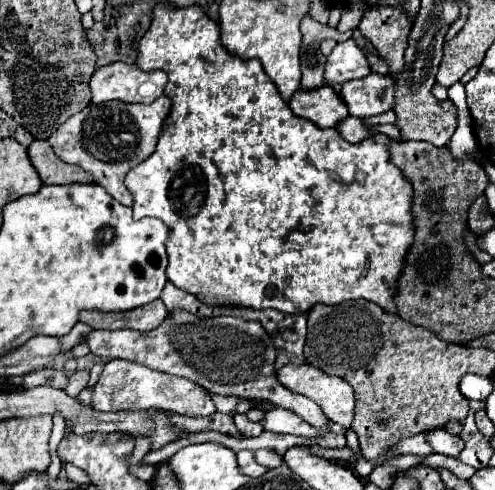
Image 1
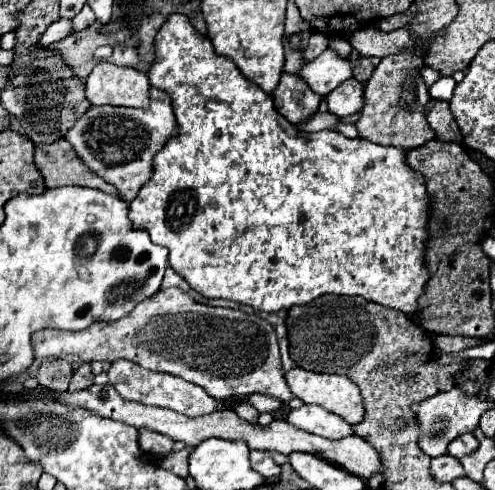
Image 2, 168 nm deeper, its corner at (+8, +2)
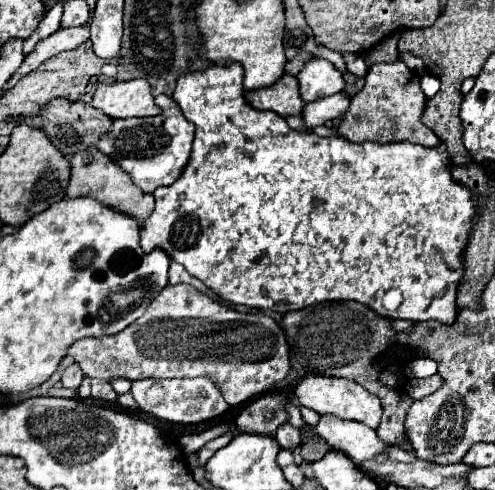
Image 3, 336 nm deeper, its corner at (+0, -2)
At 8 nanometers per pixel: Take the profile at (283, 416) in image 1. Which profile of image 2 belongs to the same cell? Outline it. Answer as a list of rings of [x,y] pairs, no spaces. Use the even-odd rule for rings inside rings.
[[[304,404],[302,408],[290,410],[286,416],[286,422],[304,432],[310,432],[322,438],[332,438],[332,440],[340,440],[352,434],[352,428],[348,422],[314,404]]]

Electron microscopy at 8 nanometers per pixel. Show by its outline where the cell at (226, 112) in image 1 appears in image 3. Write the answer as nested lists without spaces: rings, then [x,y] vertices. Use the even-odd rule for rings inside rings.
[[[230,64],[230,66],[210,66],[204,72],[184,74],[178,78],[174,100],[180,106],[182,114],[196,126],[196,138],[192,146],[190,162],[184,170],[184,174],[170,186],[160,186],[154,192],[156,208],[150,214],[148,222],[144,224],[140,232],[140,246],[144,252],[152,250],[164,250],[172,260],[182,264],[188,274],[202,280],[208,288],[212,288],[216,294],[220,294],[226,302],[232,304],[244,304],[260,310],[274,310],[274,312],[290,312],[290,310],[302,310],[310,304],[318,302],[332,302],[332,300],[356,300],[360,304],[366,304],[376,314],[396,320],[440,320],[442,324],[454,324],[456,320],[456,290],[464,276],[464,248],[468,244],[470,230],[474,228],[474,218],[478,214],[476,202],[468,186],[458,184],[452,178],[452,160],[444,148],[426,148],[420,144],[410,142],[364,142],[364,144],[352,144],[342,136],[316,136],[314,132],[304,134],[298,130],[292,130],[282,116],[276,112],[262,112],[254,110],[246,98],[244,98],[244,86],[242,86],[242,66]]]

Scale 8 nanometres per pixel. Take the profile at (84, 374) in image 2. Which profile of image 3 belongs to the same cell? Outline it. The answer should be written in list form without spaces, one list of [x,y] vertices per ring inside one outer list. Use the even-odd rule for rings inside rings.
[[[92,380],[92,398],[96,398],[96,400],[106,400],[106,402],[116,402],[116,400],[118,400],[118,394],[116,394],[114,388],[110,386],[110,382]]]

